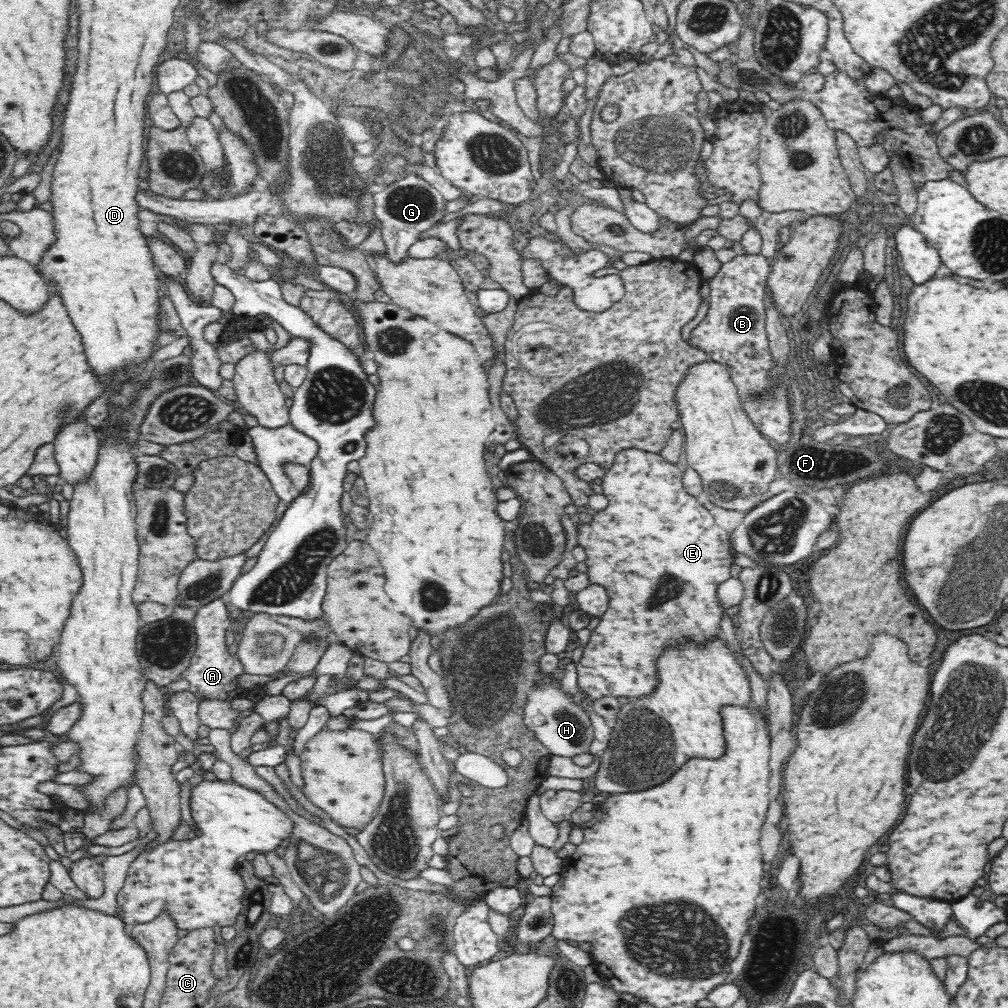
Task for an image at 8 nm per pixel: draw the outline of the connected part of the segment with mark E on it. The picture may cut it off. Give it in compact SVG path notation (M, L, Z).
M624 448L620 452L616 452L612 466L606 469L604 476L600 478L602 490L608 497L609 503L604 510L593 511L592 519L588 523L582 523L576 520L576 530L578 545L586 551L586 574L590 585L598 584L602 586L609 597L609 608L605 612L600 624L595 630L592 630L589 642L586 648L583 648L583 655L576 665L578 673L578 687L582 692L592 699L598 700L603 696L629 696L630 698L641 698L653 692L657 686L656 682L656 658L660 656L660 652L666 648L666 644L680 644L682 640L695 640L695 642L706 642L706 638L716 637L720 632L720 620L725 616L724 609L720 605L717 598L717 589L721 583L728 581L730 576L730 567L733 565L734 551L731 543L731 537L726 530L721 527L714 515L703 505L697 497L688 494L682 484L682 470L684 466L680 464L672 464L666 462L658 453L646 452L638 448Z

